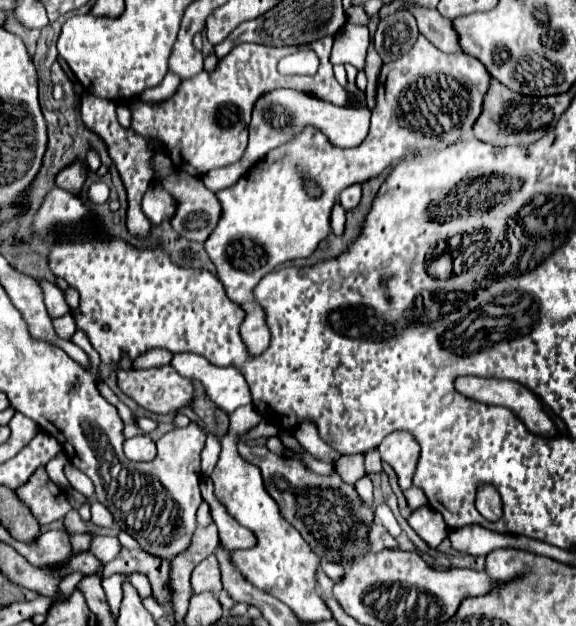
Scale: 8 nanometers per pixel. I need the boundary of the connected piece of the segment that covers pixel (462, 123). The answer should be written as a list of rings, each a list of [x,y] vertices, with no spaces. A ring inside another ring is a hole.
[[[419,34],[417,42],[403,58],[383,66],[377,86],[377,104],[371,110],[371,128],[363,144],[359,144],[357,148],[339,148],[331,144],[321,130],[313,126],[305,126],[295,138],[271,150],[233,186],[215,192],[217,200],[221,202],[221,220],[213,230],[213,234],[207,238],[205,252],[215,264],[217,278],[223,282],[227,296],[247,310],[247,318],[241,326],[241,338],[255,356],[257,352],[263,352],[269,346],[269,328],[265,328],[265,314],[261,312],[261,308],[257,306],[251,294],[257,282],[277,264],[295,258],[307,258],[313,254],[317,244],[325,240],[327,234],[331,232],[329,214],[343,188],[379,176],[385,168],[391,166],[393,160],[415,154],[417,150],[443,148],[447,144],[457,142],[465,130],[471,130],[473,120],[477,120],[487,86],[489,86],[489,72],[483,68],[483,64],[477,58],[443,54],[437,48],[433,48],[433,44],[423,34]],[[305,180],[315,182],[321,190],[321,196],[317,198],[309,196],[305,192]]]

